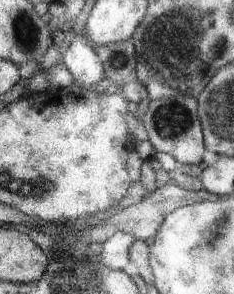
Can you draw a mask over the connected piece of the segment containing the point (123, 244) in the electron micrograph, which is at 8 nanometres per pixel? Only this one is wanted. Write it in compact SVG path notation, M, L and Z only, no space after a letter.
M118 231L105 241L95 260L111 269L123 270L130 264L130 249L135 240L131 232Z

